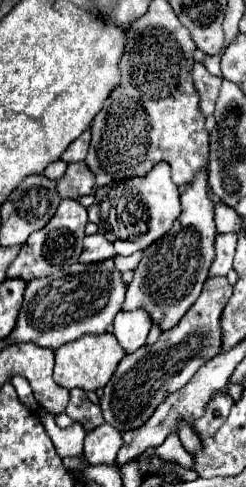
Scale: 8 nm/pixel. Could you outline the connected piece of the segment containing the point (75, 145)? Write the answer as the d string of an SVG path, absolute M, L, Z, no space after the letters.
M85 130L77 140L73 140L69 144L69 148L63 152L63 160L69 164L69 162L77 162L77 160L83 160L85 154L87 154L87 148L89 148L89 142L91 142L91 130Z

